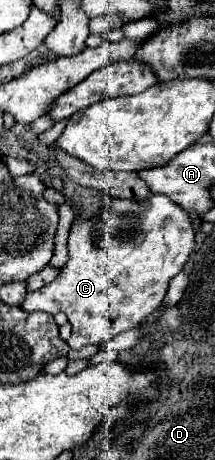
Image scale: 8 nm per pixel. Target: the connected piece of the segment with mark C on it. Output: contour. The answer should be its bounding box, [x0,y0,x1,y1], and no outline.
[23,192,195,350]

